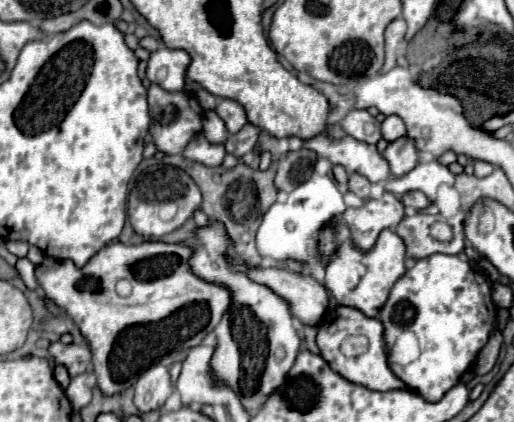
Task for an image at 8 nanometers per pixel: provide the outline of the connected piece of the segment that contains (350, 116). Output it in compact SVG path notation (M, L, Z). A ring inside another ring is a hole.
M350 110L346 114L346 118L340 122L340 126L352 138L368 142L368 144L376 144L382 138L380 136L380 124L366 110Z

